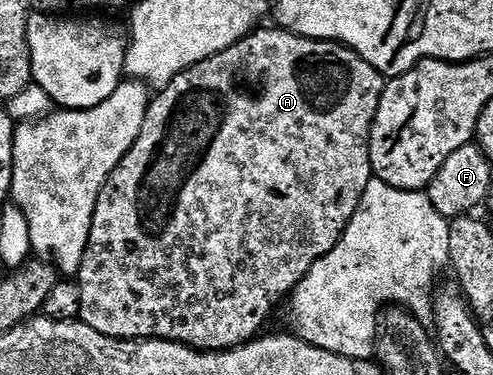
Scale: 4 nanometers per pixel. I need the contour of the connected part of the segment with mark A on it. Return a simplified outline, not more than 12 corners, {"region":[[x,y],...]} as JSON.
{"region":[[253,30],[98,196],[79,321],[230,350],[338,244],[385,75]]}

